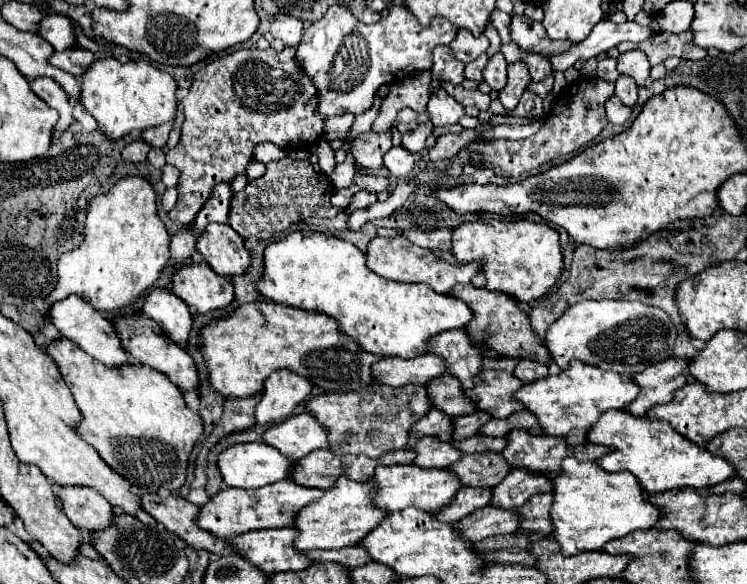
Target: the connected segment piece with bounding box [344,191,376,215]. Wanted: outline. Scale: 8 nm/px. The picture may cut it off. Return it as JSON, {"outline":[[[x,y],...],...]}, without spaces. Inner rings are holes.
{"outline":[[[358,191],[358,193],[354,195],[354,199],[352,199],[352,203],[350,203],[350,205],[344,209],[344,213],[352,215],[356,209],[364,209],[364,207],[370,207],[374,201],[376,201],[376,195],[368,193],[368,191]]]}

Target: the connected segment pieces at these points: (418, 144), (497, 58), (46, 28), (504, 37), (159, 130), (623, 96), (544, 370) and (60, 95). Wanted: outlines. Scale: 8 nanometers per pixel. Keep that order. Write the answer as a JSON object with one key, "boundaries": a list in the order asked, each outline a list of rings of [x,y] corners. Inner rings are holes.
{"boundaries":[[[[420,123],[416,129],[402,133],[402,147],[408,149],[410,153],[422,151],[430,133],[432,133],[432,123]]],[[[502,53],[494,55],[488,65],[484,67],[484,81],[494,89],[494,91],[500,91],[504,85],[506,85],[506,59]]],[[[46,15],[40,23],[38,33],[56,49],[66,51],[70,47],[78,47],[74,43],[74,23],[62,15]]],[[[497,9],[494,11],[494,13],[492,13],[491,23],[498,31],[502,43],[511,42],[511,35],[509,30],[510,22],[511,15]]],[[[166,123],[166,125],[160,125],[160,127],[148,129],[148,131],[142,133],[142,141],[148,143],[150,147],[164,147],[166,141],[168,141],[170,129],[172,129],[172,123]]],[[[620,75],[620,79],[616,81],[616,97],[618,97],[626,107],[634,107],[634,105],[636,105],[638,85],[634,83],[634,79],[630,79],[630,75]]],[[[520,359],[520,363],[514,369],[514,375],[518,379],[522,379],[524,383],[538,381],[538,379],[542,379],[542,377],[548,375],[548,365],[542,365],[542,363],[532,361],[532,359]]],[[[46,77],[34,79],[30,83],[30,87],[40,99],[44,99],[52,109],[56,109],[60,113],[60,119],[58,119],[54,129],[56,131],[66,131],[72,125],[74,117],[72,117],[72,105],[70,105],[66,93],[62,91],[62,87],[54,79],[46,79]]]]}

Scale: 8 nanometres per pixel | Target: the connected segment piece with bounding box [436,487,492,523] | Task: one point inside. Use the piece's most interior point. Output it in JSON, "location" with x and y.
{"location":[468,500]}

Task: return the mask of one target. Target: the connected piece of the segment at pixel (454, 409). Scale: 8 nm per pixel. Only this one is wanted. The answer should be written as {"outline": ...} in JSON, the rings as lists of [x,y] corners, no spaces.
{"outline":[[[444,373],[438,379],[430,381],[426,385],[426,389],[430,393],[432,405],[452,417],[470,415],[474,411],[474,401],[470,397],[466,397],[458,379],[454,379],[454,375],[450,375],[450,373]]]}

